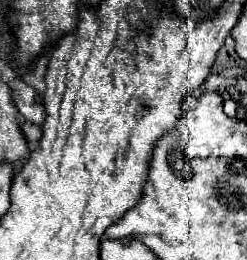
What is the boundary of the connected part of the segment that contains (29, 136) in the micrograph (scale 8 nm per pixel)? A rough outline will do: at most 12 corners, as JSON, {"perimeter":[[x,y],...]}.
{"perimeter":[[22,122],[22,134],[30,148],[38,144],[42,130],[36,124]]}

